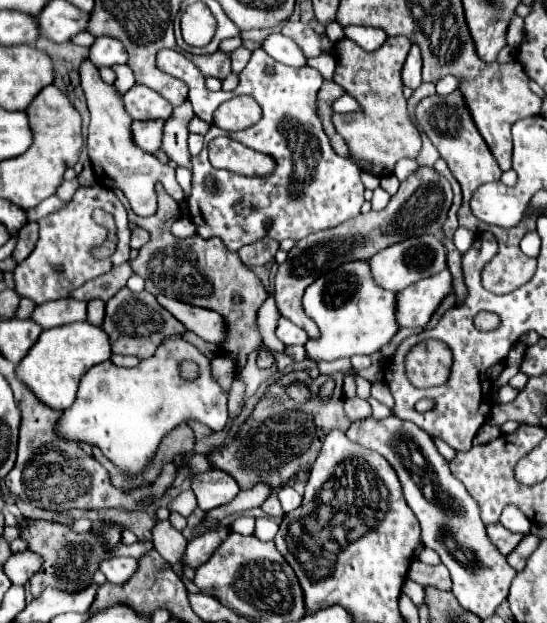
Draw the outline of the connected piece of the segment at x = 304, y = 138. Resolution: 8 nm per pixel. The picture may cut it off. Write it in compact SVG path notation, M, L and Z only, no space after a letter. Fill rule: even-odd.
M162 49L158 51L156 63L162 71L172 77L182 79L188 85L188 101L194 107L196 117L210 123L208 133L204 135L204 149L198 157L192 157L194 177L192 177L192 195L190 195L190 213L192 221L198 225L200 237L220 237L230 251L238 251L240 247L270 235L276 241L294 239L300 241L312 231L322 231L344 223L350 217L360 213L364 203L364 185L360 181L360 167L350 159L344 159L334 153L330 147L330 139L322 129L316 95L324 79L316 69L306 65L302 69L294 69L282 63L272 61L262 49L252 53L250 63L240 73L240 83L234 91L210 91L204 83L204 75L198 67L182 53ZM272 65L274 75L266 75L264 69ZM234 95L250 95L264 109L262 119L244 131L224 131L212 125L212 113L224 101ZM214 137L230 137L248 149L270 155L276 163L270 175L262 177L246 177L230 171L214 169L208 161L208 143ZM206 179L214 179L214 189L206 187ZM272 219L274 225L270 231L264 229L264 221Z

